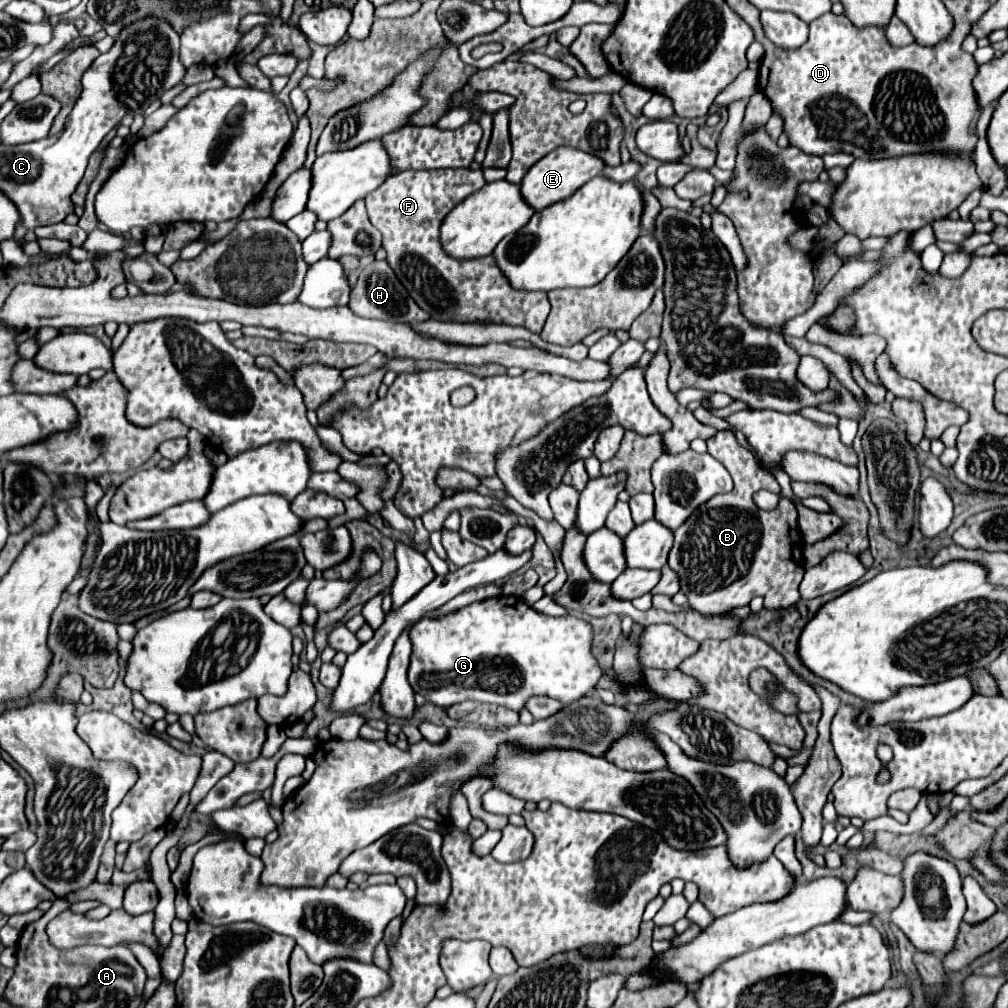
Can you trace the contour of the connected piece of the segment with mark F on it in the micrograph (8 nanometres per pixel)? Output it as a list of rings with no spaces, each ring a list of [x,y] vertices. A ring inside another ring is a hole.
[[[405,170],[389,176],[377,192],[371,192],[365,198],[367,216],[383,234],[387,264],[407,288],[409,296],[419,304],[419,308],[429,312],[431,318],[457,322],[503,322],[523,326],[539,334],[551,308],[547,292],[515,290],[491,254],[459,260],[445,254],[441,248],[439,226],[443,224],[443,218],[461,200],[483,186],[485,178],[481,170]]]

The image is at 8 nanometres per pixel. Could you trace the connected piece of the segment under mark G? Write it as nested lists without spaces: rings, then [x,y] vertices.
[[[497,596],[497,600],[469,604],[469,608],[455,612],[453,616],[445,616],[441,620],[423,618],[413,624],[411,642],[413,654],[409,666],[409,684],[425,700],[441,708],[449,708],[451,704],[463,700],[477,700],[499,704],[511,710],[521,710],[529,696],[549,696],[559,700],[561,704],[571,704],[573,700],[591,694],[603,674],[591,654],[591,624],[571,614],[559,618],[539,614],[529,608],[525,600],[521,604],[521,600],[515,596]]]

